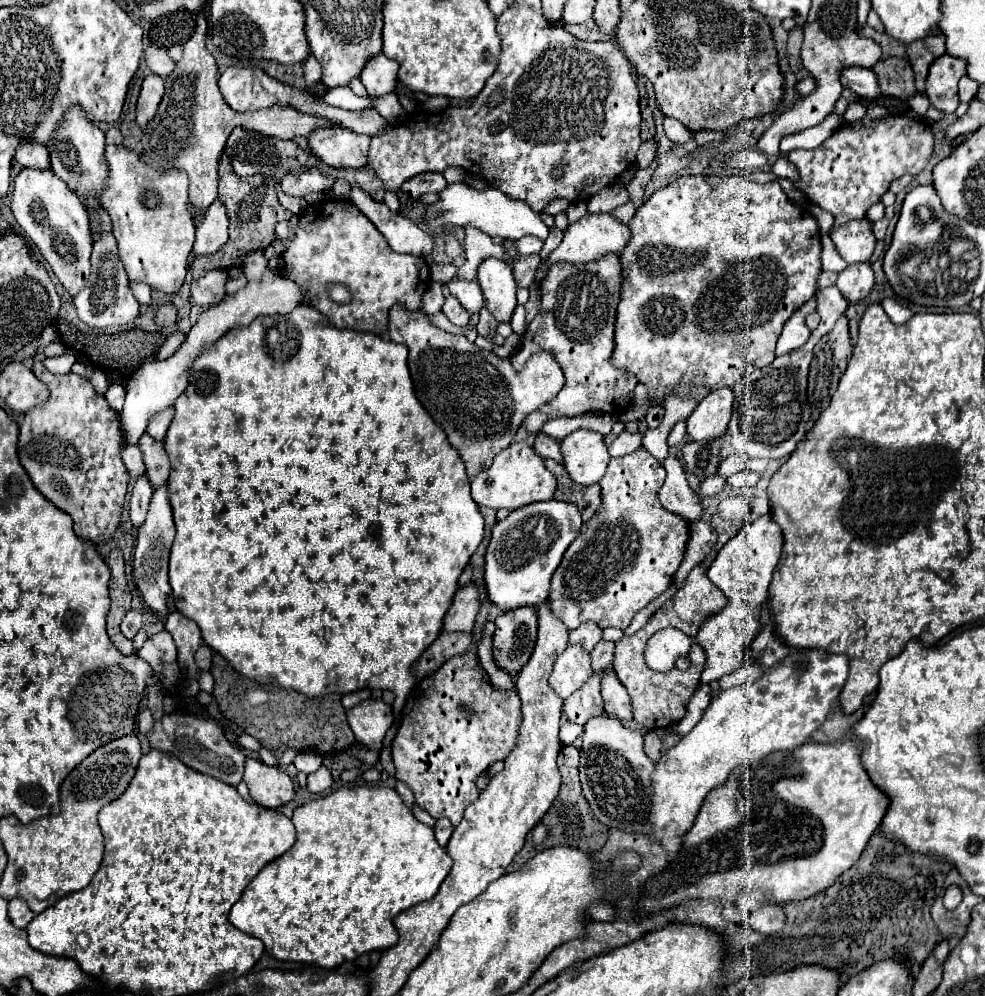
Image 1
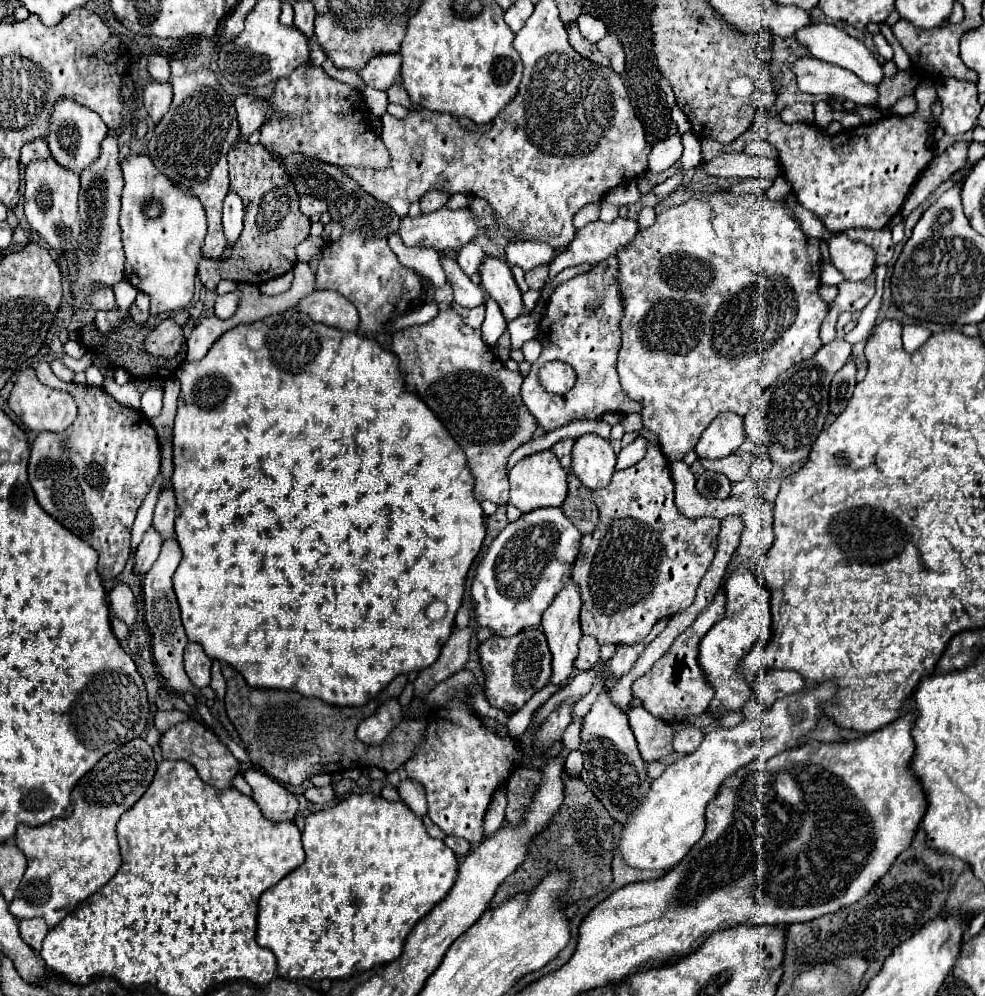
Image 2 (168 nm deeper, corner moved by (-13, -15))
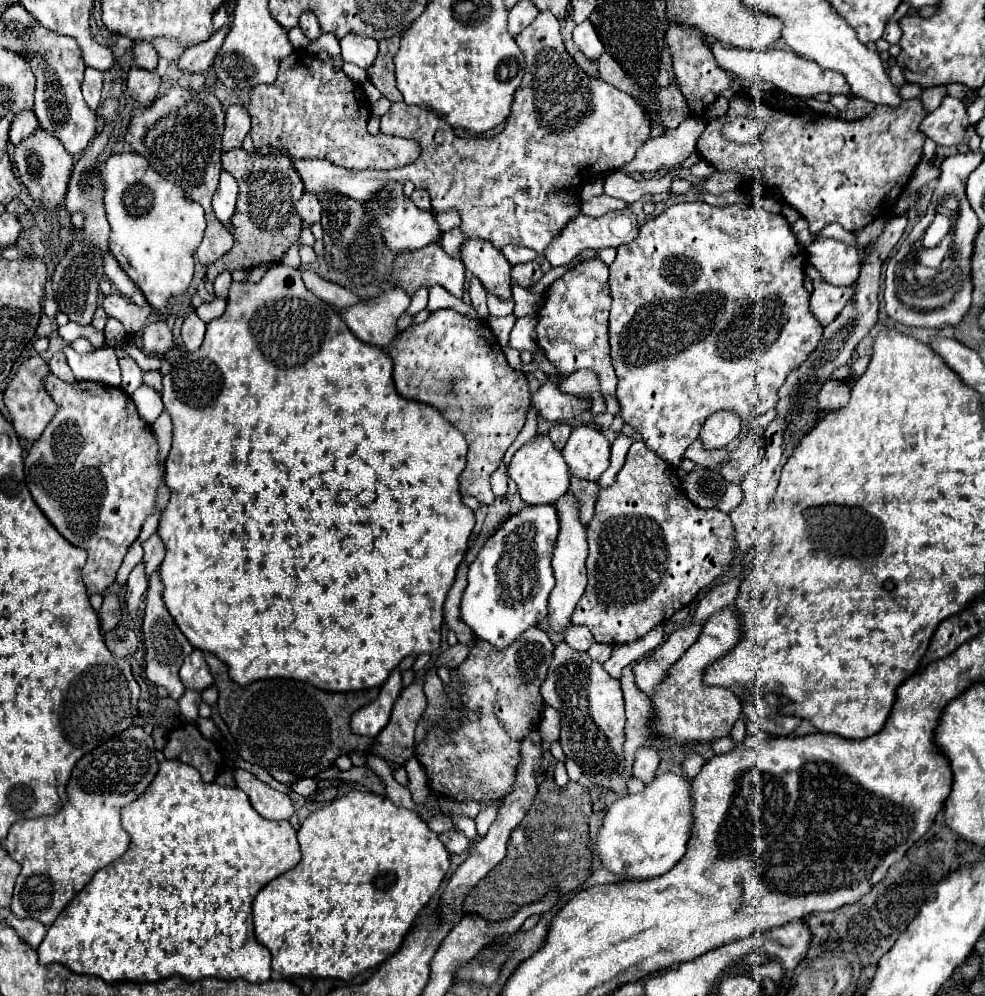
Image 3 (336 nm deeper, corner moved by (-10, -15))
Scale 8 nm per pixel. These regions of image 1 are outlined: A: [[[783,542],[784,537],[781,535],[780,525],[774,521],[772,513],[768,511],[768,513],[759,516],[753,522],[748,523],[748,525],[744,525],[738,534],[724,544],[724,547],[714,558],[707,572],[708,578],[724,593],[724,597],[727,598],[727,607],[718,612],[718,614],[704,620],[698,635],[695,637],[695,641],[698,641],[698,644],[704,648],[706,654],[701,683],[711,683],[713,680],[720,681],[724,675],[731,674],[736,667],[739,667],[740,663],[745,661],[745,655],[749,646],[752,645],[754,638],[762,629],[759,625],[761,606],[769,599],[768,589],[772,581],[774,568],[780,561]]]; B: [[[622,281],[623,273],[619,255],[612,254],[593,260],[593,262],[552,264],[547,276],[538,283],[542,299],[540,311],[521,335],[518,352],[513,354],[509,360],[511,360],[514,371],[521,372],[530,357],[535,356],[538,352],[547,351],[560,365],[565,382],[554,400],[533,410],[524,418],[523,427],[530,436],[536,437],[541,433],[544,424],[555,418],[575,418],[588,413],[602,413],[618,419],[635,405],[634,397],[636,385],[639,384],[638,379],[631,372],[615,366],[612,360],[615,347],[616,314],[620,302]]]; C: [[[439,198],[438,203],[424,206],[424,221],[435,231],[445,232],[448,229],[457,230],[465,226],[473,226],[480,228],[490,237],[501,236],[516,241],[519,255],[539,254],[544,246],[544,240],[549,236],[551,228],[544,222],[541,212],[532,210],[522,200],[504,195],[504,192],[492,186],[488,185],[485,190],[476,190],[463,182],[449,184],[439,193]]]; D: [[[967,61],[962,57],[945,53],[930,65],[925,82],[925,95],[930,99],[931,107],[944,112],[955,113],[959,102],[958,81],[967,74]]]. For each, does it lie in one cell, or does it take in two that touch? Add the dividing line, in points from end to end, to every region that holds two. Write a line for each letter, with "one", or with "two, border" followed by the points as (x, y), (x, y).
A: one
B: one
C: two, border (515, 240), (524, 235), (535, 235), (543, 241)
D: one

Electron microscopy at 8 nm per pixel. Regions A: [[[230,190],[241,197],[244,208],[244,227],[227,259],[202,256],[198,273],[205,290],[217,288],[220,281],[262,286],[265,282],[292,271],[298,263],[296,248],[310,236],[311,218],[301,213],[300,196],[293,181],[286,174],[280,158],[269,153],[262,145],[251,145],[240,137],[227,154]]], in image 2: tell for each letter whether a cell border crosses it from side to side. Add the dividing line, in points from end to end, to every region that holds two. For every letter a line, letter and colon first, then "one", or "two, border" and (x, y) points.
A: one

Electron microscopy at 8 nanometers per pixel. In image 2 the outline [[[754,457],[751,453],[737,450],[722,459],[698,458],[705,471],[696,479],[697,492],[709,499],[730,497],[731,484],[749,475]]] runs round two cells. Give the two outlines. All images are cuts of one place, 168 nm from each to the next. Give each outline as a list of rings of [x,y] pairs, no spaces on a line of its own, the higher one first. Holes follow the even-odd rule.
[[[737,450],[737,452],[722,457],[722,459],[698,458],[705,470],[722,473],[727,476],[731,483],[736,483],[749,475],[749,467],[754,460],[754,455],[751,453]]]
[[[705,470],[696,479],[697,492],[699,492],[699,495],[709,499],[726,499],[730,497],[731,484],[727,476],[709,470]]]

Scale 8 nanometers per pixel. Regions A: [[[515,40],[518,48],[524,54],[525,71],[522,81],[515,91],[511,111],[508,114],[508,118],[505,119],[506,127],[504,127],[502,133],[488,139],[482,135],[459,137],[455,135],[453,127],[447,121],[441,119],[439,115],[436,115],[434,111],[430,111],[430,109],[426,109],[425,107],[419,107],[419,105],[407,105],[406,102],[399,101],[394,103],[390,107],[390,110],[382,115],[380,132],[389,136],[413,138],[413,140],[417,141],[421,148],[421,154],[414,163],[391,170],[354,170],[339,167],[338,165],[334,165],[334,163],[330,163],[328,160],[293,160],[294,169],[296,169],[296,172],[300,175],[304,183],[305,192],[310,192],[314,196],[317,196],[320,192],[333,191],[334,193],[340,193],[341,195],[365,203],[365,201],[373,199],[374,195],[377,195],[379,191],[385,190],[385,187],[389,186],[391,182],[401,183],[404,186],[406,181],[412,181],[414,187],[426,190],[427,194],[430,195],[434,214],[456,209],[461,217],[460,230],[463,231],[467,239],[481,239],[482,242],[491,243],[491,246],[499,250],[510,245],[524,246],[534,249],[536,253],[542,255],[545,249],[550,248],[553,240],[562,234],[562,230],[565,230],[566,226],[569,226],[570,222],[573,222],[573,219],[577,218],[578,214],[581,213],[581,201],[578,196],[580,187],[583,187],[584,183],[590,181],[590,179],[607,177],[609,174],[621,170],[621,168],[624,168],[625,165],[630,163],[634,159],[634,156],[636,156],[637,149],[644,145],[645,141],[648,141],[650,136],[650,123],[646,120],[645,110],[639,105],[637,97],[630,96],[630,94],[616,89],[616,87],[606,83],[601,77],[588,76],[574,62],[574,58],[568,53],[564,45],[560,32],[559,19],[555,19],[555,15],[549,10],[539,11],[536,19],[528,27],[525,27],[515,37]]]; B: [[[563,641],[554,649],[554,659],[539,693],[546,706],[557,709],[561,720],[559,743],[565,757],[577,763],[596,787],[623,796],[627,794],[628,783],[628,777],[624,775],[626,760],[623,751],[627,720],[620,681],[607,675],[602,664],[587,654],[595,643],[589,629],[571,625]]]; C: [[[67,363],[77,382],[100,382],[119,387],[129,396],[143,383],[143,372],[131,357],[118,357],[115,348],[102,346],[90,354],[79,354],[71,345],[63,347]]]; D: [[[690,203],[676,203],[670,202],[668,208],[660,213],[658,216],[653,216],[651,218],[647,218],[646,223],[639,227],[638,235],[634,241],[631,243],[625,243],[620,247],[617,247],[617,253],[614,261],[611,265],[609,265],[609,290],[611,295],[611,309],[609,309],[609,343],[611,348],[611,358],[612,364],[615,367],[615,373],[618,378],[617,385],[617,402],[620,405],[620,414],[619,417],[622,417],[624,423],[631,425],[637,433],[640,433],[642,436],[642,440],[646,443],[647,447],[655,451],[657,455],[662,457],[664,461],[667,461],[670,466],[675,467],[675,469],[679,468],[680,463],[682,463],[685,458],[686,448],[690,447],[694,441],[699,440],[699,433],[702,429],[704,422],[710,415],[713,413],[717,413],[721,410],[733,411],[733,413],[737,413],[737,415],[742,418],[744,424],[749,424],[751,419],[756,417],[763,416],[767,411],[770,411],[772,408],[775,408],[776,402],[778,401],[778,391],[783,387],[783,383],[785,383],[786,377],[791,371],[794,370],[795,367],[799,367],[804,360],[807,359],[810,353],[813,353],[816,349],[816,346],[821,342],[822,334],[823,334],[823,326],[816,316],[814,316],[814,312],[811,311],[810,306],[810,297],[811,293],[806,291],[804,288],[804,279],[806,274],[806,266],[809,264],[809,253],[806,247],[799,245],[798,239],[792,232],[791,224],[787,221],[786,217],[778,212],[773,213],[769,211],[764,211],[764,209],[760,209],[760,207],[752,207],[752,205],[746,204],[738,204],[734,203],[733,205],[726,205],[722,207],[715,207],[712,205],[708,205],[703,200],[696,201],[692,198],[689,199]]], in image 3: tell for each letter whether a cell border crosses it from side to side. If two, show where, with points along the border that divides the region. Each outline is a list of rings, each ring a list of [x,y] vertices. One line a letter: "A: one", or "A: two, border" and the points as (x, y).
A: one
B: two, border (564, 642), (579, 653), (586, 654)
C: two, border (119, 358), (117, 360), (120, 373), (119, 387)
D: one

